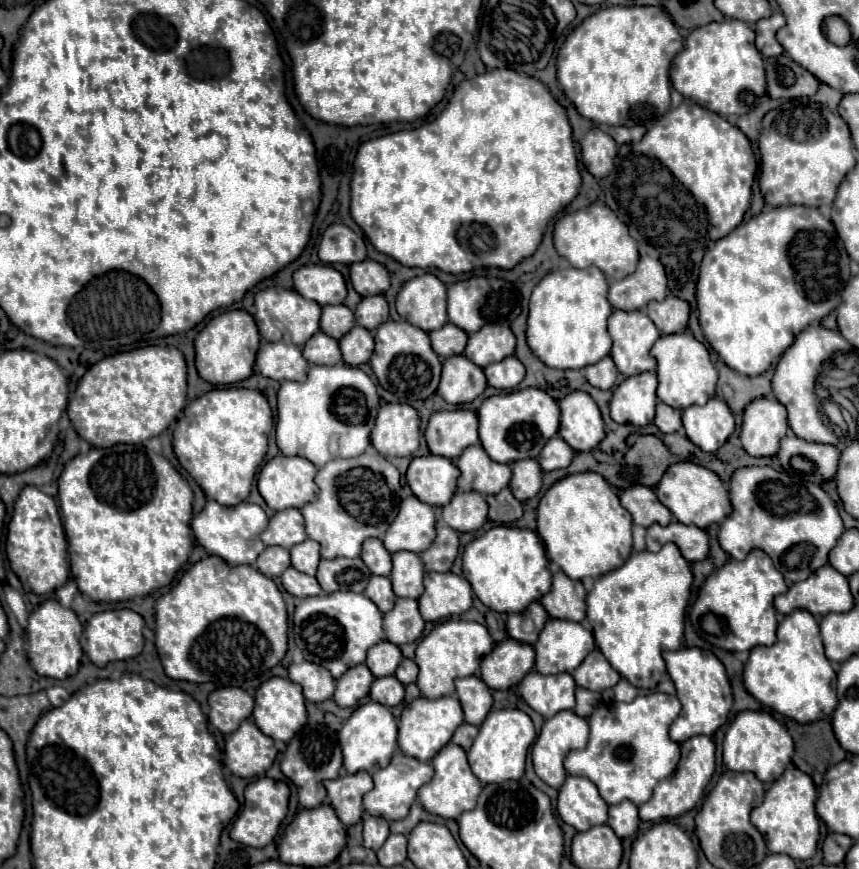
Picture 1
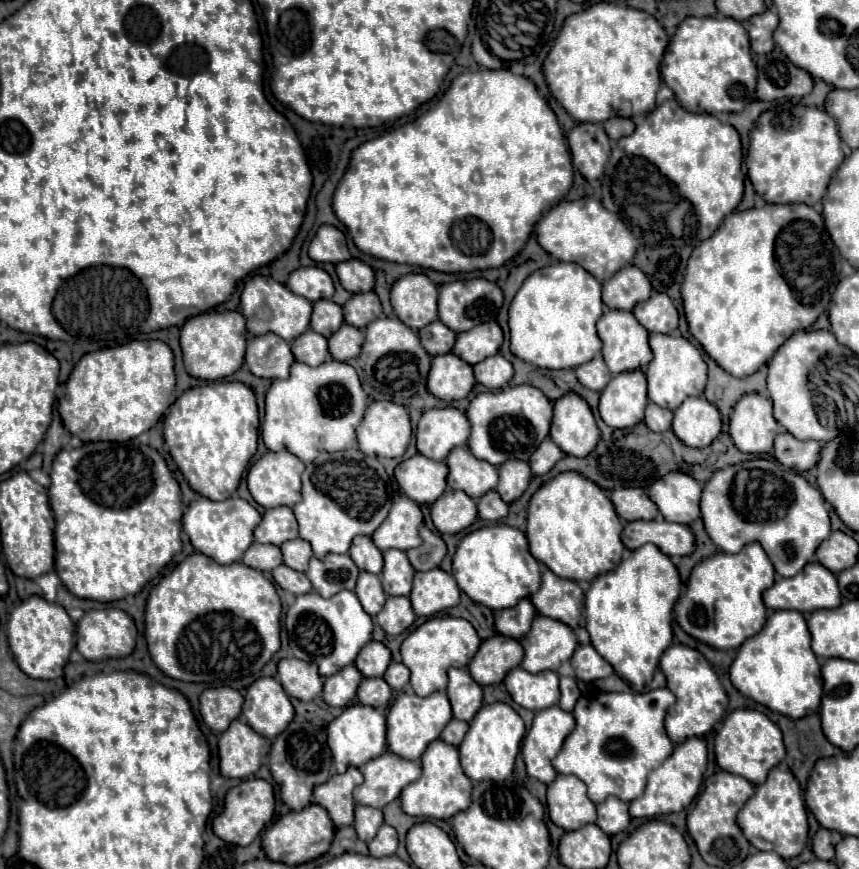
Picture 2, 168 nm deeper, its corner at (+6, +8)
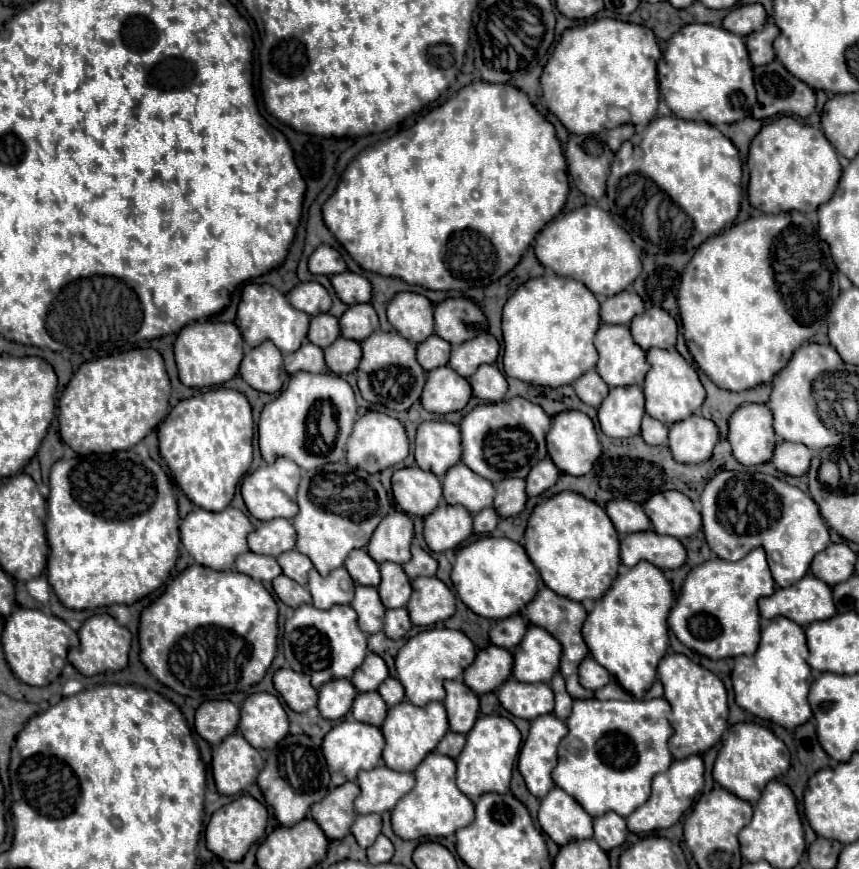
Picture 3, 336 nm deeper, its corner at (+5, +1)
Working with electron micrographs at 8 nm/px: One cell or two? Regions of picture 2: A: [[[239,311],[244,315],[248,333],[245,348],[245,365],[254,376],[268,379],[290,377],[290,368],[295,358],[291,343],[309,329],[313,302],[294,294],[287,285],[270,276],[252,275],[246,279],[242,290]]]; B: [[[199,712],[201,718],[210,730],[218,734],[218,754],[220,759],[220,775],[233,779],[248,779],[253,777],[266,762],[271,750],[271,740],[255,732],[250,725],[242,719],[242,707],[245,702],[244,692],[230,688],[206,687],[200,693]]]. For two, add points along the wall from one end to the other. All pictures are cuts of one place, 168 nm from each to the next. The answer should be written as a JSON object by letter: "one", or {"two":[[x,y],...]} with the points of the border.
{"A":{"two":[[248,335],[272,332],[290,343]]},"B":{"two":[[241,717],[236,717],[218,734]]}}

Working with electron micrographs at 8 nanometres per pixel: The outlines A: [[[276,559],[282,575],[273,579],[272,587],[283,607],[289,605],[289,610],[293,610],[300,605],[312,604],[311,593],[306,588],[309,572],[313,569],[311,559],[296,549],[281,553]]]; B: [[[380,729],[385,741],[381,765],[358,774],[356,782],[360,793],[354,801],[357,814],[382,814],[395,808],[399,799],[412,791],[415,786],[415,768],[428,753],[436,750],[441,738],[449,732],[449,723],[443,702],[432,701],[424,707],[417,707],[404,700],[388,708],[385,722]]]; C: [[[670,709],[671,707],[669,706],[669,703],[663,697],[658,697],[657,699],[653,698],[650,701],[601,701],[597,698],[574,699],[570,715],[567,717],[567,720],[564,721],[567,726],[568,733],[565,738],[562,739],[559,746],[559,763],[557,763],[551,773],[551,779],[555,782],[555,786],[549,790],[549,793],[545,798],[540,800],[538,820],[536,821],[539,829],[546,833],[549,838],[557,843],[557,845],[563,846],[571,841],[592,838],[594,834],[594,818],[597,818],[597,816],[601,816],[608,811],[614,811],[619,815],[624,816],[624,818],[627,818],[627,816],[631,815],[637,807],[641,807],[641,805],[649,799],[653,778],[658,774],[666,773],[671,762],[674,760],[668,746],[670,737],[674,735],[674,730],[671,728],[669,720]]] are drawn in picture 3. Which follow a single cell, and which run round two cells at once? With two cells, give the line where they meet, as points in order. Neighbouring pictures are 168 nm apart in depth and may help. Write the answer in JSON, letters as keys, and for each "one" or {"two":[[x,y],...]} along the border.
{"A":{"two":[[282,574],[294,580],[305,586]]},"B":{"two":[[381,763],[394,770],[413,772]]},"C":{"two":[[555,786],[560,786],[593,818]]}}

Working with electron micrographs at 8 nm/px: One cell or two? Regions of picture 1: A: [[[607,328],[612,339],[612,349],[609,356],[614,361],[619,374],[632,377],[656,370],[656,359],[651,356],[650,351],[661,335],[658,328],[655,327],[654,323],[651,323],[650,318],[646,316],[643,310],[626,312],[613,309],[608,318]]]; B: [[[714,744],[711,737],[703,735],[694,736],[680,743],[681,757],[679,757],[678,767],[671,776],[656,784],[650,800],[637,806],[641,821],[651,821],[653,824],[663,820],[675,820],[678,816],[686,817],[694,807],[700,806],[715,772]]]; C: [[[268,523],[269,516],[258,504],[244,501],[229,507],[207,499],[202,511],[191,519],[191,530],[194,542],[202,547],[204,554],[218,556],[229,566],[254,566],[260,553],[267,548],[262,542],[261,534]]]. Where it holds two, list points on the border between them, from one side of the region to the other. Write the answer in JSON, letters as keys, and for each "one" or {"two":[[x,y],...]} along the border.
{"A":"one","B":"one","C":"one"}

